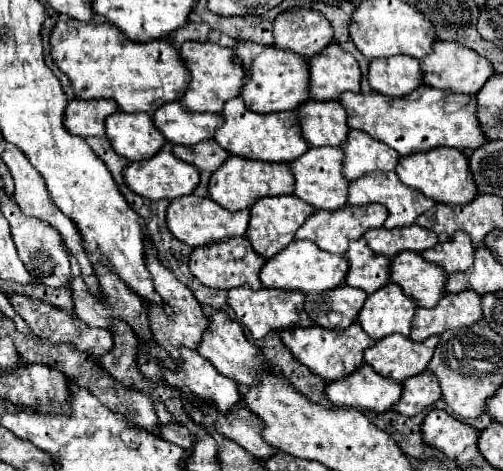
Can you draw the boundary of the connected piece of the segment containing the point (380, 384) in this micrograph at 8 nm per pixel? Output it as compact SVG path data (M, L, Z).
M363 365L349 377L331 381L325 393L333 405L383 413L389 411L399 401L403 387L393 379L375 373L373 367Z

